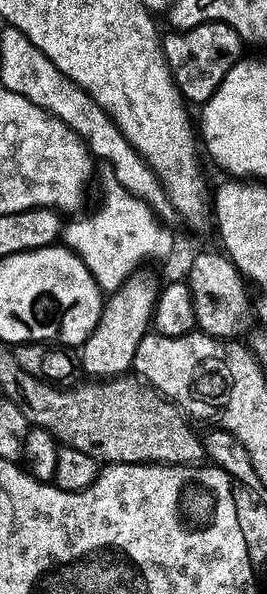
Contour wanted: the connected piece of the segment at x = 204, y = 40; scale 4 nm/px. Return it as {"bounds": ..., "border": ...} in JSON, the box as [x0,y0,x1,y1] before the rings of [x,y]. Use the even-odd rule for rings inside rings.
{"bounds":[164,23,244,105],"border":[[[208,23],[181,33],[167,34],[164,39],[167,63],[179,90],[191,104],[204,105],[220,89],[224,77],[243,58],[244,44],[236,29],[227,23]]]}

